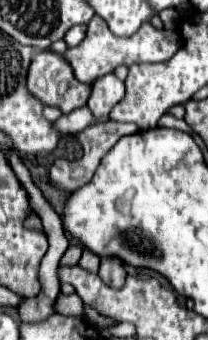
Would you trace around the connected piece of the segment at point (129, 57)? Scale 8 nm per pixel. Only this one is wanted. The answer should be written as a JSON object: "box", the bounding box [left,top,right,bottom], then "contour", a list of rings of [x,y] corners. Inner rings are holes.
{"box":[64,16,180,84],"contour":[[[94,16],[88,22],[88,32],[86,38],[76,46],[68,48],[64,52],[64,58],[70,62],[74,68],[76,80],[84,84],[92,84],[100,76],[106,76],[114,72],[118,66],[132,66],[132,64],[154,64],[154,62],[166,62],[174,56],[174,52],[180,48],[180,34],[170,32],[170,30],[156,30],[150,22],[144,22],[136,34],[132,36],[116,36],[110,32],[108,24],[100,18]]]}

